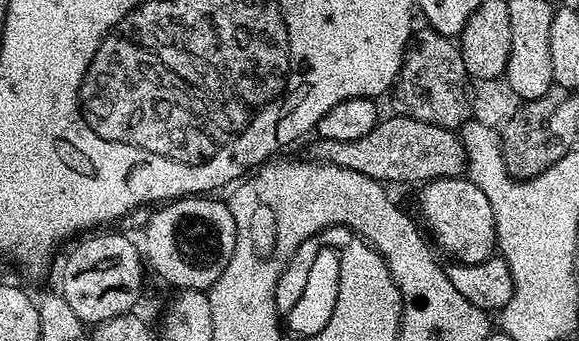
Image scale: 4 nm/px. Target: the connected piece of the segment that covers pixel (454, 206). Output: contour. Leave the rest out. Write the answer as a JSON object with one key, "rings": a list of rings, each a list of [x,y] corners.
{"rings":[[[461,176],[458,178],[439,178],[433,182],[425,182],[419,187],[420,190],[420,214],[419,217],[422,219],[424,217],[423,225],[426,227],[428,225],[427,233],[430,235],[432,233],[431,241],[435,243],[437,247],[441,246],[446,253],[449,254],[449,259],[455,260],[457,262],[465,262],[466,264],[482,264],[486,259],[493,257],[497,253],[498,247],[496,245],[496,225],[494,224],[494,208],[490,208],[490,200],[486,200],[486,192],[482,192],[482,188],[478,188],[478,184],[474,184],[466,176]]]}

